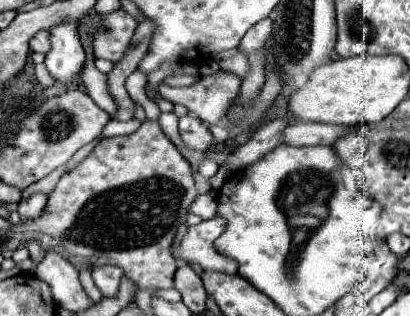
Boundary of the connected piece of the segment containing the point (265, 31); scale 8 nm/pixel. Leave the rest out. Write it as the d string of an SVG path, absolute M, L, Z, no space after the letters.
M271 16L259 20L259 22L243 36L239 48L241 48L245 54L251 54L251 52L259 50L259 48L267 42L267 38L271 36L271 26L273 26L273 18L271 18Z

